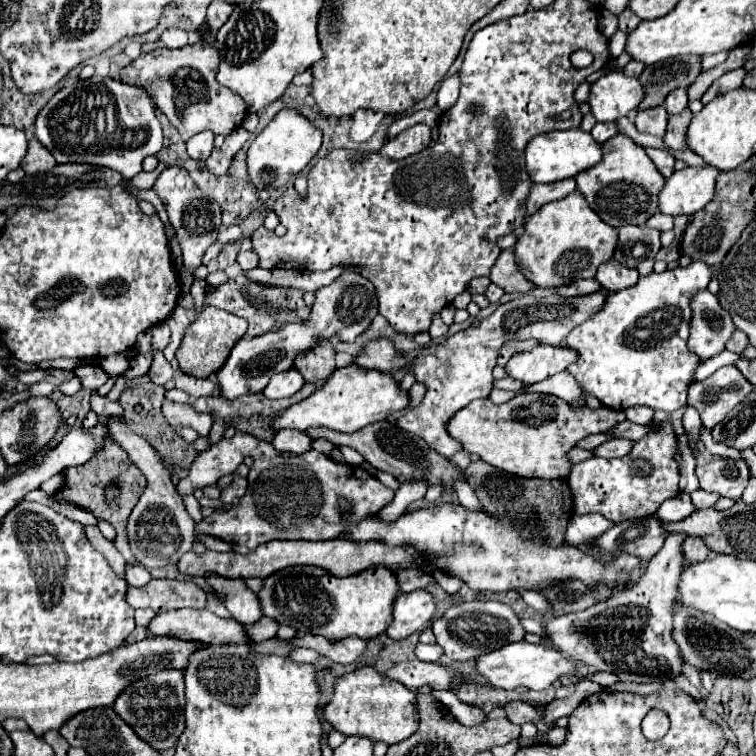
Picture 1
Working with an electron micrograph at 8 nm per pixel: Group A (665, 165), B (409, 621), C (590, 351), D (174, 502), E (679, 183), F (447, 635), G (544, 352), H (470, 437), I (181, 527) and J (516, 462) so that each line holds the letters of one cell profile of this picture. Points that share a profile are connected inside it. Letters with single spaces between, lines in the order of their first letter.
A
B
C
D I
E
F
G
H J

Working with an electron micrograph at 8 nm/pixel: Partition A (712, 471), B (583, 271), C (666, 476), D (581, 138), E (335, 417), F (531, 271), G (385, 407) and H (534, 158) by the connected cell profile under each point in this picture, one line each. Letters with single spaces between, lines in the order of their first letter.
A
B F
C
D H
E G

